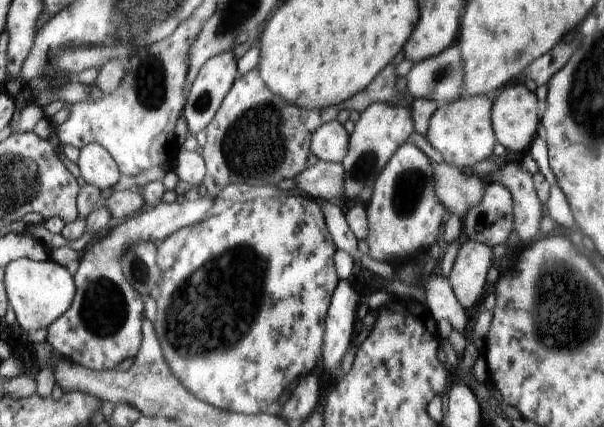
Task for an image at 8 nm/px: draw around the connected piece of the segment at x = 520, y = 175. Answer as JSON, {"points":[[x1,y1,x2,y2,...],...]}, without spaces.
{"points":[[510,162,499,166,493,179,486,176,484,180,494,181,510,191,513,198,513,230,518,234,518,249,522,242,529,244,540,232,542,206,533,185,533,176,522,164]]}

